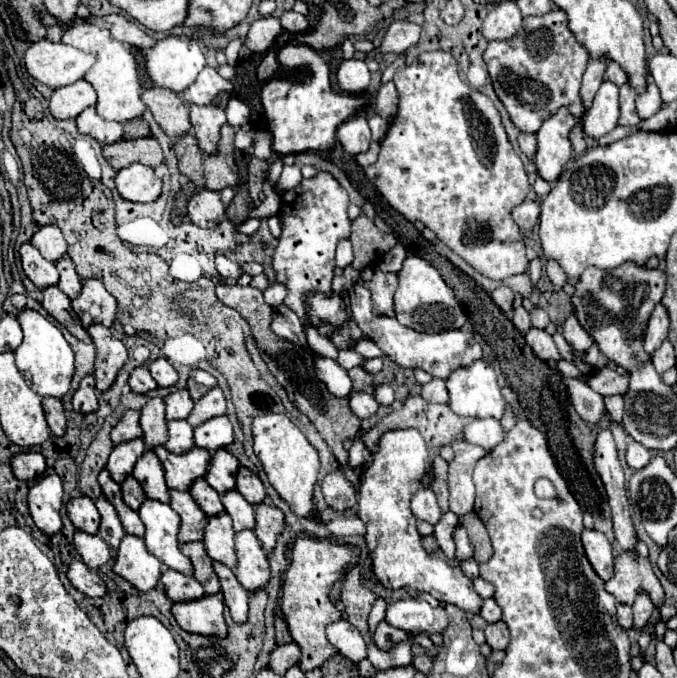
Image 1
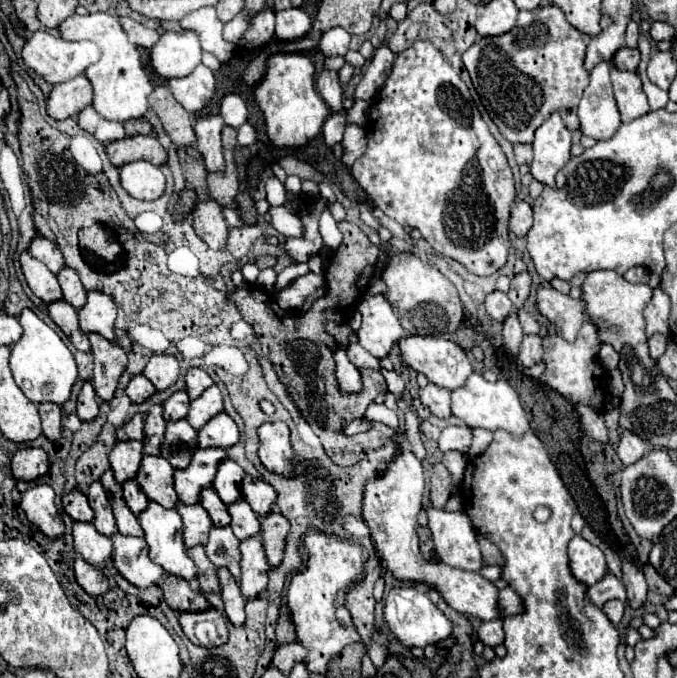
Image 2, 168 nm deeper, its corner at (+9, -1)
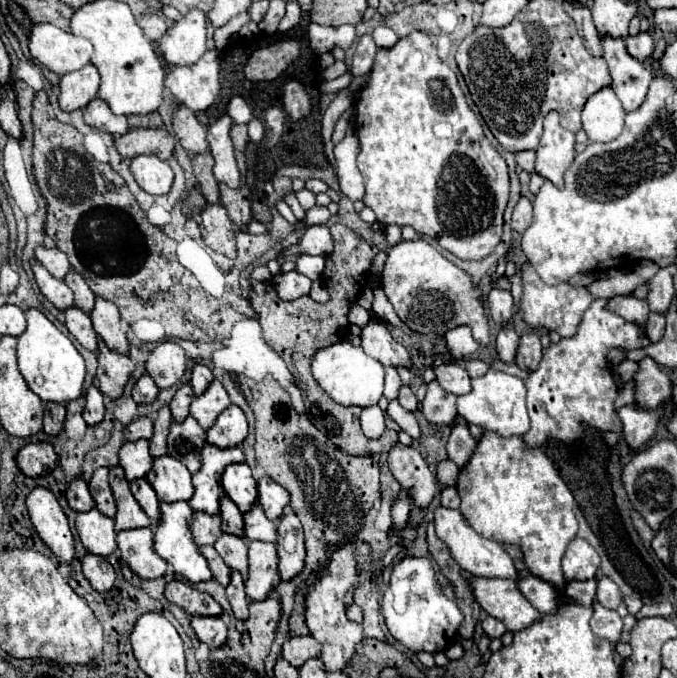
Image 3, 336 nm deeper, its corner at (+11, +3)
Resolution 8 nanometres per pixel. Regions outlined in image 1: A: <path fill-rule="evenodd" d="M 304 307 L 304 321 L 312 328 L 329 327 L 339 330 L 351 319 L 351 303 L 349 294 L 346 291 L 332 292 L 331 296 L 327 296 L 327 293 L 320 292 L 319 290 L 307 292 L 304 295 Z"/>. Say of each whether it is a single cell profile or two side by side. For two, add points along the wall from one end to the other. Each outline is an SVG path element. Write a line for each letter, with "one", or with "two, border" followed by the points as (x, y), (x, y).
A: one

